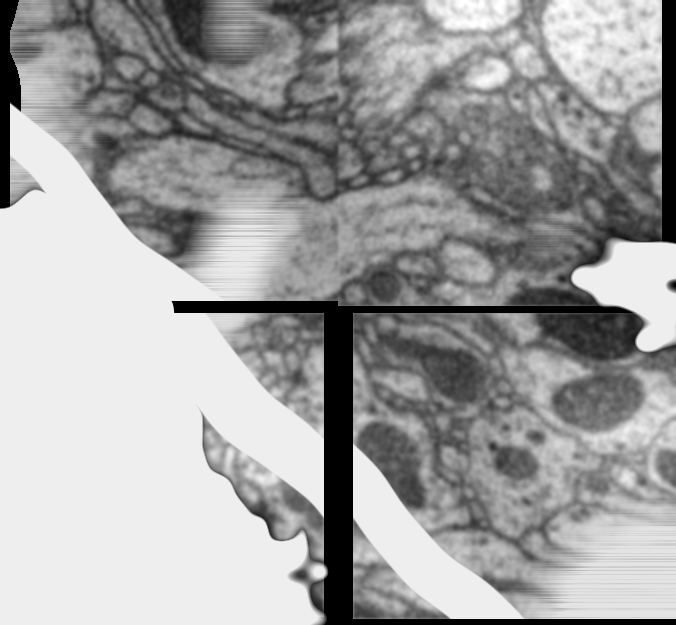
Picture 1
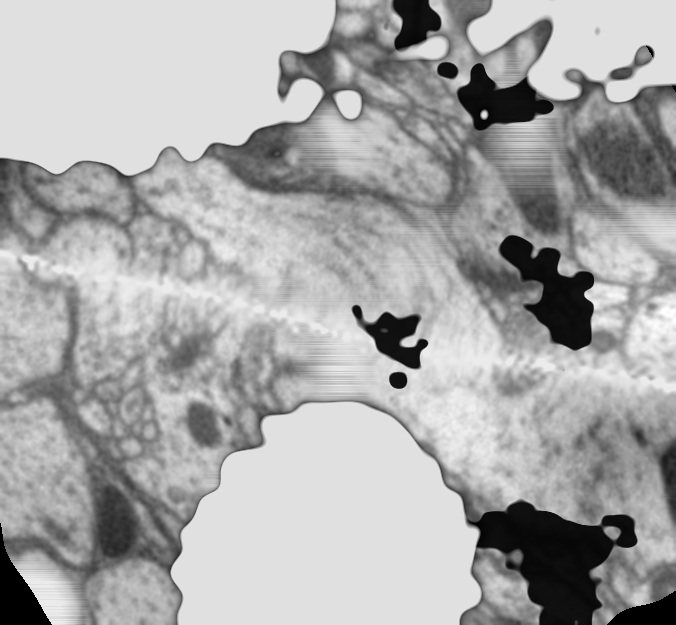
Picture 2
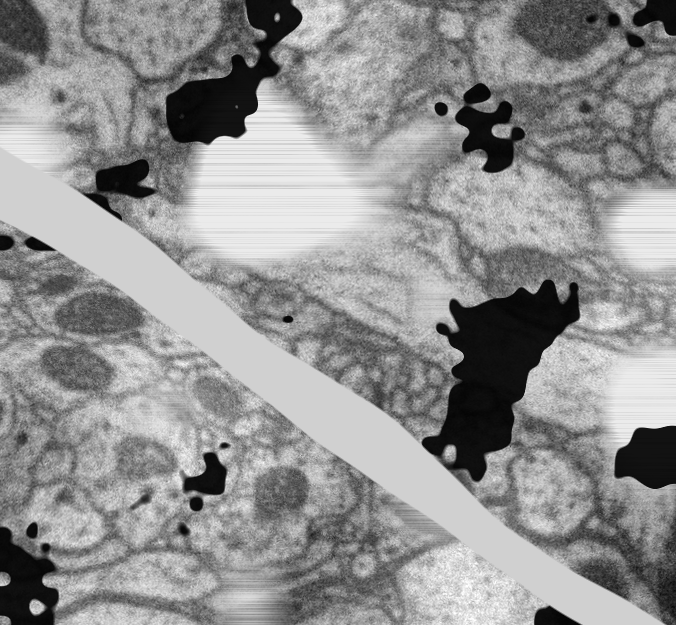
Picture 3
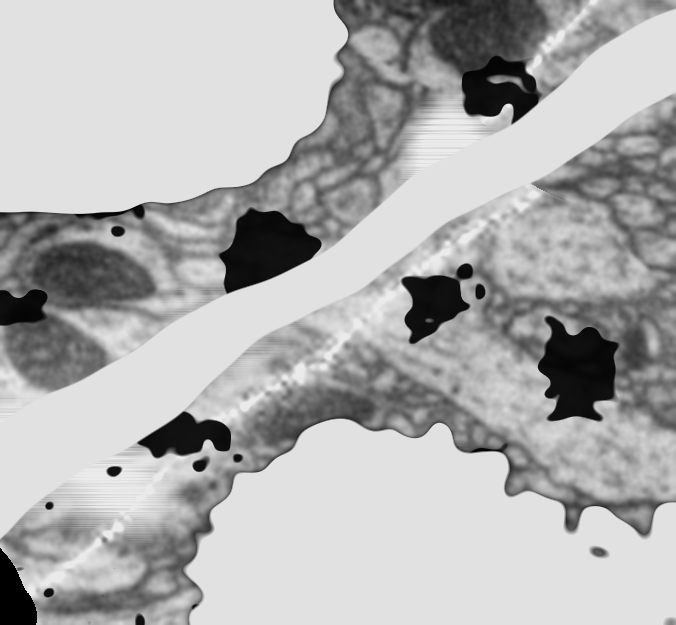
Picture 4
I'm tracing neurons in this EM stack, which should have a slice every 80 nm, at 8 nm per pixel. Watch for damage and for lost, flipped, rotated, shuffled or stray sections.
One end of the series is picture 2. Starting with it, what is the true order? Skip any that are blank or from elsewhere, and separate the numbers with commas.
2, 3, 1, 4

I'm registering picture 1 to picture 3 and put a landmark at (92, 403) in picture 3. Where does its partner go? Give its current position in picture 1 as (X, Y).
(576, 436)

